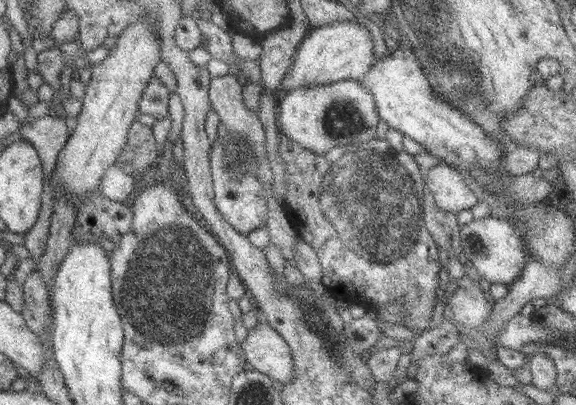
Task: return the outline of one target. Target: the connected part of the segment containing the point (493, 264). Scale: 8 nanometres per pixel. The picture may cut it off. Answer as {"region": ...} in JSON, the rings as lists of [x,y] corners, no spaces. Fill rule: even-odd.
{"region":[[[488,217],[475,219],[460,228],[462,260],[469,265],[472,274],[489,283],[509,286],[515,283],[526,267],[525,256],[528,255],[524,240],[515,233],[514,226],[507,219]]]}

